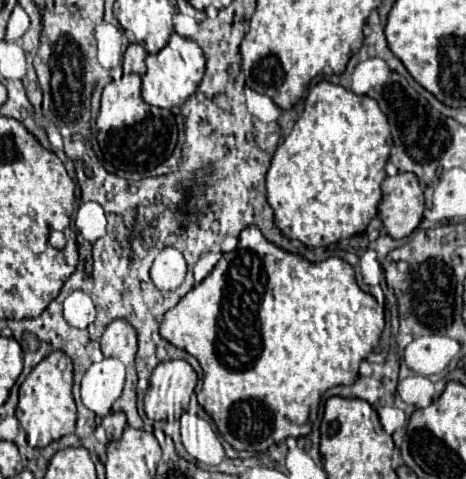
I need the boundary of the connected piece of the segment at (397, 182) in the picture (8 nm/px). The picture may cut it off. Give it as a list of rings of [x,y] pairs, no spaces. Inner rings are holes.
[[[398,173],[386,177],[382,183],[382,201],[378,205],[378,217],[386,231],[394,239],[408,237],[424,213],[424,193],[414,173]]]

